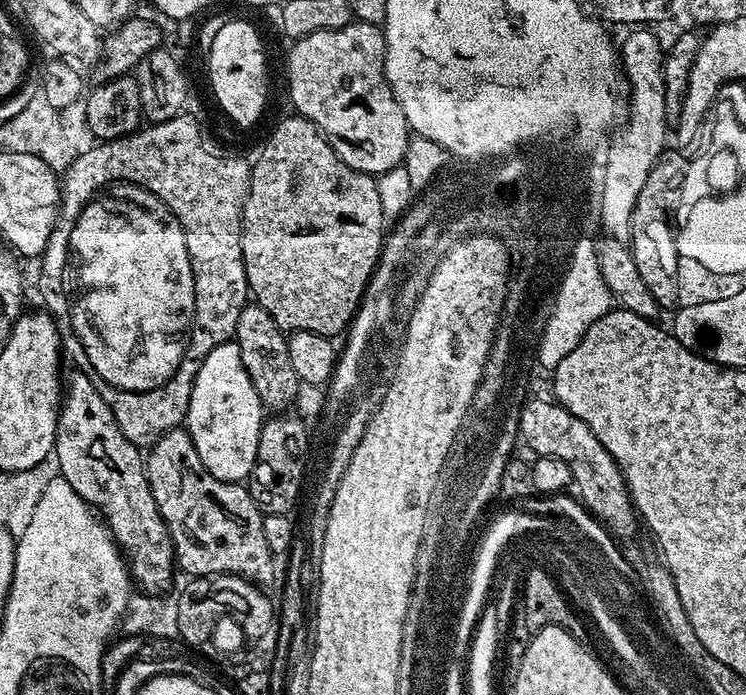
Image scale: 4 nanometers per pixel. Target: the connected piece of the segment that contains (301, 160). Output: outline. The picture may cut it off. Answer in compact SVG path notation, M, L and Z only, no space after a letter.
M291 114L285 120L280 120L276 124L276 129L268 136L268 141L264 144L264 149L260 152L256 164L251 165L248 178L248 197L244 203L244 222L240 229L240 241L242 242L242 258L244 259L244 269L248 279L248 291L251 299L260 304L268 313L270 318L282 330L293 332L313 332L322 334L329 338L336 338L336 335L343 333L352 323L356 309L360 307L360 300L363 292L375 270L376 262L379 258L380 249L384 244L386 235L386 221L382 214L382 201L378 198L378 186L376 176L354 170L338 158L338 154L328 145L328 138L320 131L316 125L312 124L306 117L299 114Z

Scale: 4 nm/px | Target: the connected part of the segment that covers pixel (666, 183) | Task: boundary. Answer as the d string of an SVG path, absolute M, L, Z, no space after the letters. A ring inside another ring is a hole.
M665 150L658 158L658 162L654 162L654 166L650 170L650 174L646 178L645 184L642 186L642 194L638 194L638 202L634 202L634 214L632 215L632 231L630 233L630 247L632 257L634 258L634 266L638 266L638 274L642 274L642 282L646 282L646 286L650 286L650 294L654 294L654 298L660 303L661 309L675 309L680 302L678 288L678 266L680 255L676 249L676 234L673 225L667 224L670 220L670 213L680 202L680 191L685 188L684 179L688 173L689 157L684 157L683 151Z

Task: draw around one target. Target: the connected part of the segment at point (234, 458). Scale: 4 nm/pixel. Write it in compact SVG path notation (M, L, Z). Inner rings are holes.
M235 342L219 344L206 354L194 378L188 399L186 430L202 458L202 466L214 478L228 484L247 481L258 454L258 438L266 419L266 409L242 366L242 354Z

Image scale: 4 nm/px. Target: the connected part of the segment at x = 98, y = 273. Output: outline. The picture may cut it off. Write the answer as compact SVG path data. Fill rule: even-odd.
M117 182L107 185L92 201L78 214L71 232L68 234L68 246L71 259L74 261L74 276L76 272L76 296L71 297L70 303L76 308L76 328L73 334L82 342L82 350L86 350L86 358L90 358L90 366L110 386L127 392L149 392L167 382L178 370L188 349L188 338L192 331L192 318L194 315L194 274L190 254L186 250L186 234L178 222L178 218L166 207L150 190L137 184Z

